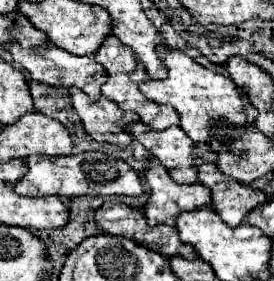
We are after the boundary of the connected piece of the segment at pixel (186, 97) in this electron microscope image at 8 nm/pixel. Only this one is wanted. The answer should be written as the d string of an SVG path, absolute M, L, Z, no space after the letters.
M158 46L156 48L160 60L164 62L168 76L164 80L146 80L140 82L140 92L156 102L156 104L170 104L180 114L180 128L194 140L194 142L210 142L212 140L212 126L228 126L228 124L254 124L256 110L248 102L248 96L232 82L232 78L224 74L216 74L190 58L184 50L172 46Z

